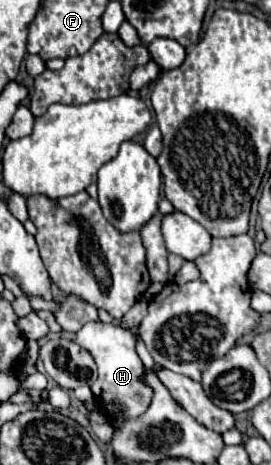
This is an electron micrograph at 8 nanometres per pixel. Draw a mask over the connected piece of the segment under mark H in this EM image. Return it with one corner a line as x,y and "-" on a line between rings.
87,323
75,337
75,341
93,355
99,367
99,379
93,385
93,395
97,399
113,401
125,407
125,411
117,413
117,425
127,419
139,417
149,407
149,401
153,397
153,391
143,381
145,367
135,351
135,335
137,331
127,331
123,327
115,327
107,323

